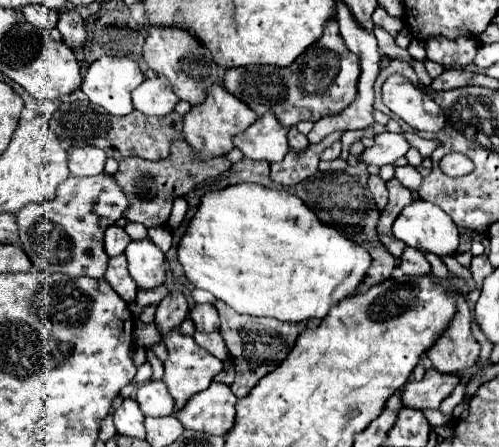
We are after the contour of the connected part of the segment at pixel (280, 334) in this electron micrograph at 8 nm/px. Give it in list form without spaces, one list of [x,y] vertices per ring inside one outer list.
[[[216,301],[214,307],[220,313],[220,333],[226,341],[226,347],[230,349],[230,357],[236,367],[236,381],[232,383],[232,391],[238,397],[246,397],[264,375],[274,371],[286,359],[286,355],[294,347],[296,337],[300,335],[300,323],[284,323],[272,317],[240,315],[232,311],[224,301]]]

